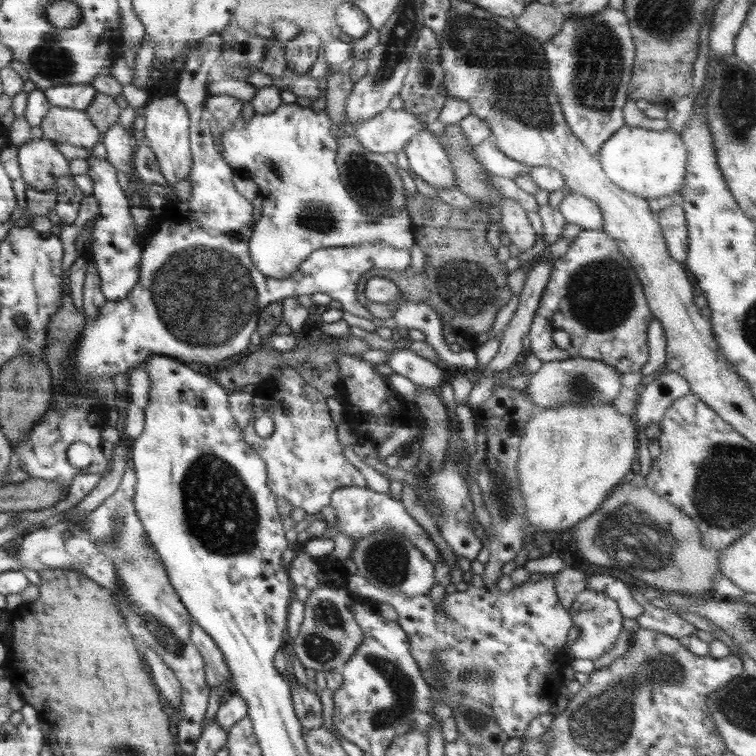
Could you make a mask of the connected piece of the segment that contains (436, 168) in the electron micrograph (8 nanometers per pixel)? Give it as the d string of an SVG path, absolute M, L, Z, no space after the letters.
M430 129L410 137L403 149L408 157L414 177L423 178L436 190L442 187L456 187L456 174L440 141Z

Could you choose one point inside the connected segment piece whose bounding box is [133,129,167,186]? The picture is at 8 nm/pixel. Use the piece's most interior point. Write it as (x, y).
(145, 163)

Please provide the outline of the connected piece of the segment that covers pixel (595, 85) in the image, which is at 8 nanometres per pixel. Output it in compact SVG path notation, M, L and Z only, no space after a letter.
M606 5L601 12L583 20L573 20L570 12L562 22L559 32L543 44L546 74L551 88L557 95L564 118L571 131L585 144L586 149L597 157L606 140L625 125L623 106L628 100L627 91L635 60L635 45L631 38L629 23L623 10Z

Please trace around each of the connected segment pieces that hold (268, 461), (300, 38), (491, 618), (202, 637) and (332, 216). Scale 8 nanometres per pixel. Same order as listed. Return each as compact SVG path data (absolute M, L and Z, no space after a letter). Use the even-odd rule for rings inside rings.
M278 365L280 376L270 378L255 385L252 392L253 413L251 421L241 429L244 442L247 442L262 457L267 468L267 484L276 498L284 498L293 509L301 508L308 515L319 519L322 508L329 506L331 495L338 488L349 486L367 486L366 479L342 453L338 442L337 424L331 419L326 398L322 392L314 388L314 384L305 381L295 367ZM260 416L270 416L274 422L274 431L267 438L260 437L254 431L254 421Z
M300 30L293 40L284 44L288 69L308 74L318 58L322 45L318 35L310 30Z
M356 573L354 575L347 576L347 583L344 588L346 588L354 597L362 596L362 598L368 598L370 600L375 599L376 601L381 601L382 603L390 604L393 606L398 613L398 624L409 636L409 644L411 647L410 655L414 657L416 664L420 667L421 672L424 676L434 676L438 679L441 684L441 690L445 693L445 697L442 700L450 705L452 712L456 707L460 707L462 703L462 695L468 695L481 703L488 705L494 709L494 718L496 723L500 725L506 733L508 733L509 738L524 738L524 734L532 720L539 716L540 714L550 712L550 704L558 696L558 691L561 688L565 680L565 667L568 666L569 656L565 651L566 644L570 644L574 636L574 621L572 621L572 616L568 612L567 608L562 610L562 604L558 602L558 595L556 595L556 589L554 589L554 580L551 577L543 577L538 582L526 582L522 585L514 585L511 590L500 592L498 588L494 590L486 590L482 587L470 586L466 591L456 591L454 593L448 594L442 602L434 602L430 600L430 596L426 595L414 595L408 596L404 593L388 593L388 591L382 591L374 584L367 582L366 578L358 576Z
M190 619L190 640L203 656L204 670L206 671L206 684L211 690L214 686L223 685L228 688L230 672L224 653L218 649L214 640L198 625L198 621Z
M282 103L270 113L254 113L250 120L242 119L242 114L232 123L230 129L220 133L221 156L234 174L250 179L259 186L262 197L260 220L253 226L249 240L249 255L254 266L266 276L282 279L300 267L308 256L318 249L328 247L362 246L364 242L382 242L392 248L410 249L417 243L416 228L409 212L404 209L388 213L384 217L372 217L358 205L358 201L348 194L340 179L336 165L338 141L330 133L332 120L328 111L314 110L296 103Z

